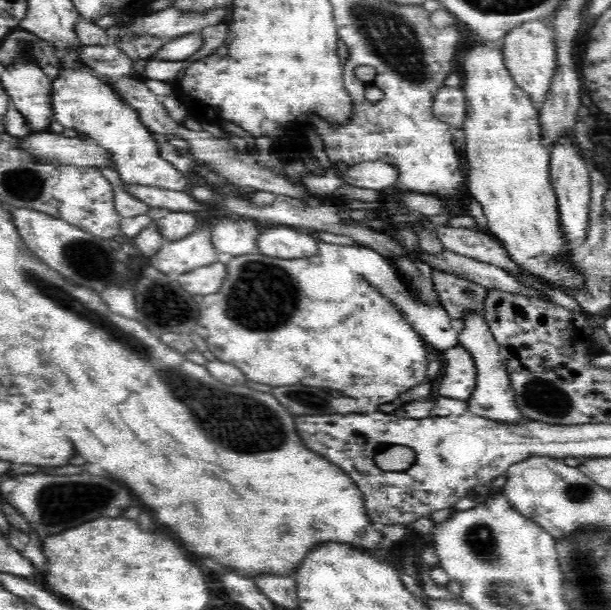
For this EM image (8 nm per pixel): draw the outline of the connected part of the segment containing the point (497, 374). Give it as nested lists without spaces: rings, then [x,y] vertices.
[[[467,309],[463,314],[464,327],[459,332],[459,344],[474,357],[477,372],[477,383],[474,392],[467,400],[468,413],[476,416],[483,416],[499,421],[520,421],[523,416],[517,409],[514,402],[514,391],[511,387],[508,371],[503,358],[499,355],[499,346],[493,334],[490,332],[488,323],[480,313],[475,313],[472,309]]]

